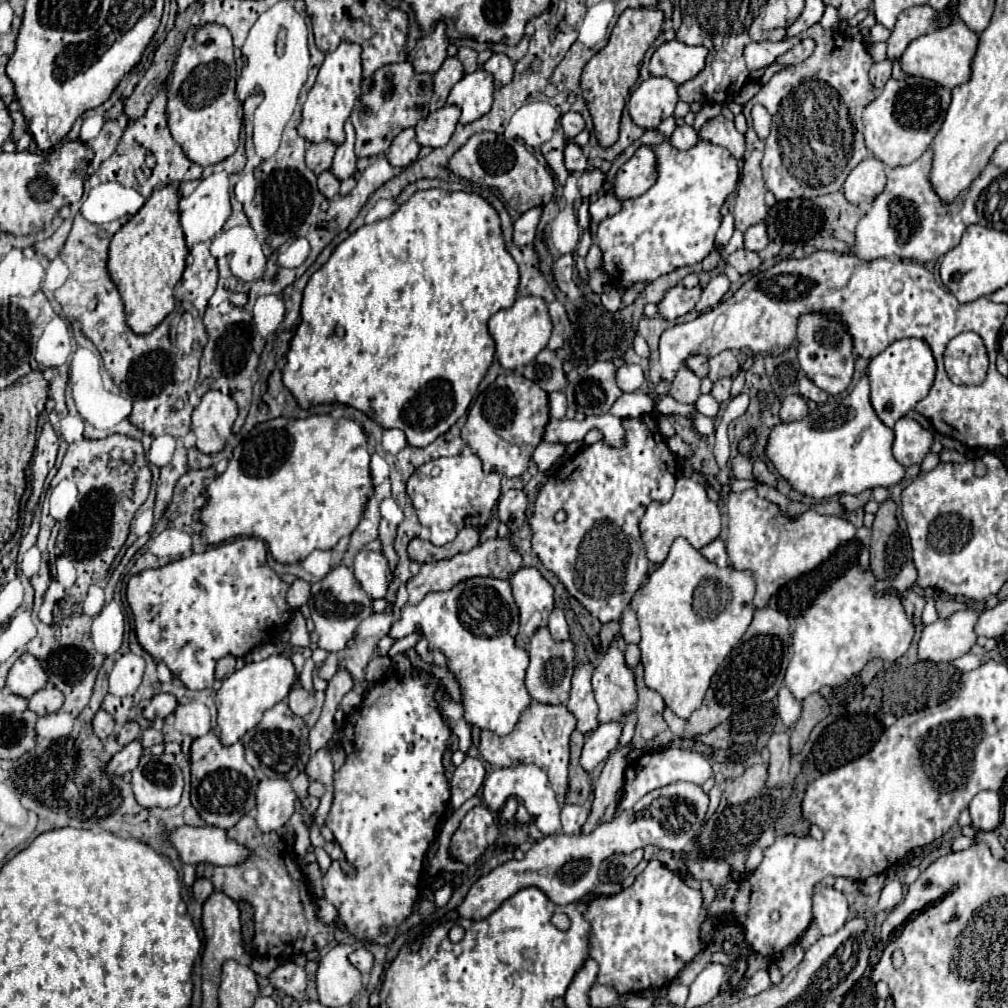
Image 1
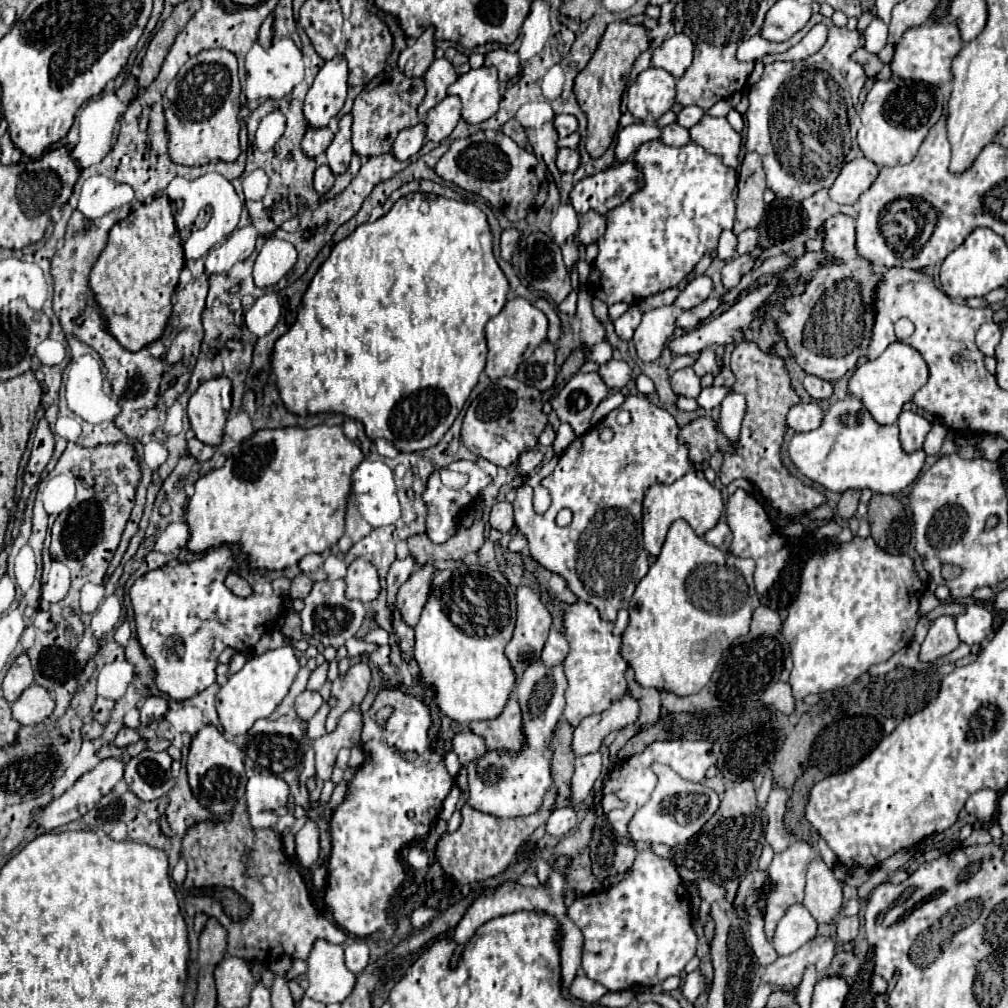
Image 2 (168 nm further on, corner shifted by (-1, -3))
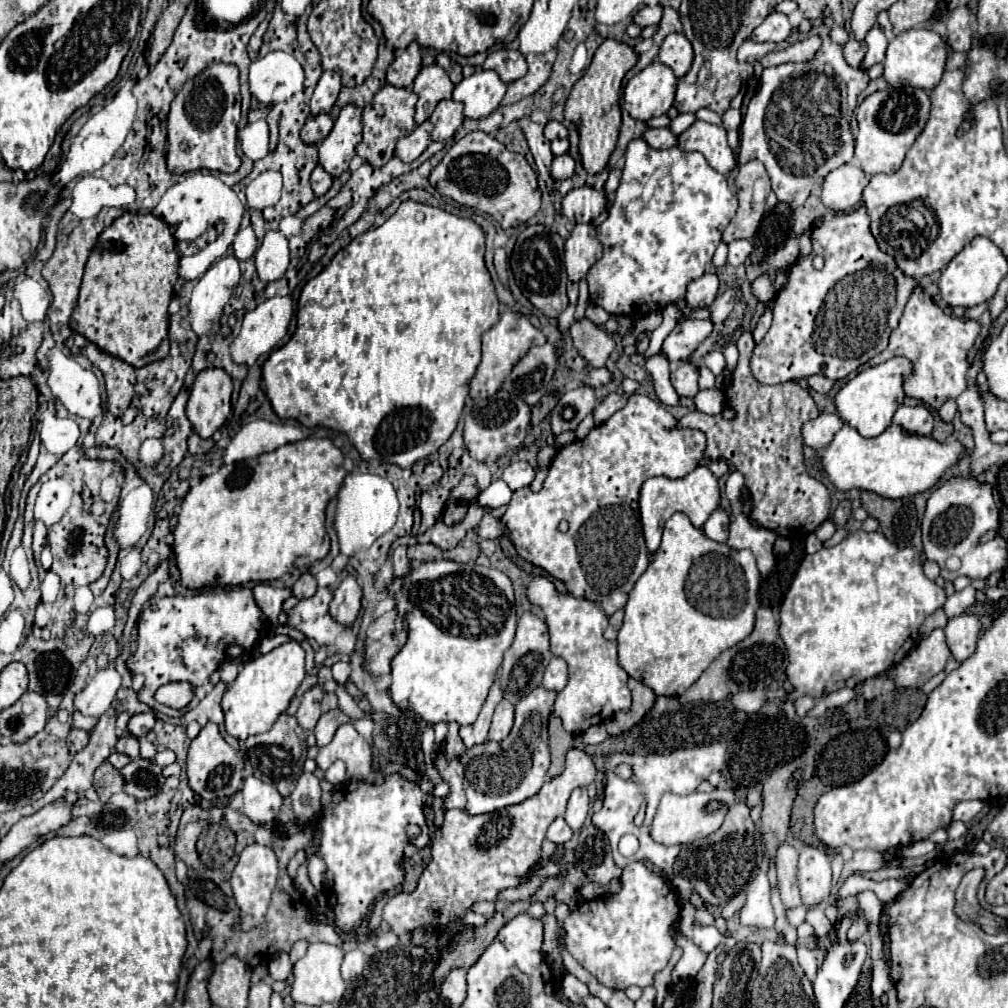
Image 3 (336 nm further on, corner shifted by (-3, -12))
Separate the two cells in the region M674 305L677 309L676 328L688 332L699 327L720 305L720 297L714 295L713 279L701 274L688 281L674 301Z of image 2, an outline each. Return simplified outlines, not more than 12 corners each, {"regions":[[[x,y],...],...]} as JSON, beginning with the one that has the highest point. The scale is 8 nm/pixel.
{"regions":[[[701,274],[685,283],[674,305],[691,310],[714,295],[713,279]],[[712,295],[691,310],[677,312],[675,327],[694,330],[720,305]]]}

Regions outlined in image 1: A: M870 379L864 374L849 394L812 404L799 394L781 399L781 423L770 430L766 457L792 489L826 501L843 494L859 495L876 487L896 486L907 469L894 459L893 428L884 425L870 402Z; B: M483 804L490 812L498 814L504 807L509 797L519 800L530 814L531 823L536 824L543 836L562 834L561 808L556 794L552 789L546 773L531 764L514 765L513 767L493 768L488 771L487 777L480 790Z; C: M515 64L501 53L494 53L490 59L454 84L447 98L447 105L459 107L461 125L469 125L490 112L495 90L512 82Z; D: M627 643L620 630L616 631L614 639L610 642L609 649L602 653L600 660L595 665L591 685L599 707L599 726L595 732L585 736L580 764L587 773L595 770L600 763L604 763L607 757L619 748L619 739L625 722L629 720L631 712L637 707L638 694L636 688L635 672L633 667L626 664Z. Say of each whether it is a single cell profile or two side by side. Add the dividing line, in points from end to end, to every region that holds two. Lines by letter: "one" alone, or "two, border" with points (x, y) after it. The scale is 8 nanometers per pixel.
A: two, border (810, 405), (804, 416), (799, 419), (782, 422)
B: one
C: two, border (480, 68), (492, 76), (495, 89)
D: two, border (630, 712), (626, 711), (622, 715), (621, 720), (609, 720), (599, 724)

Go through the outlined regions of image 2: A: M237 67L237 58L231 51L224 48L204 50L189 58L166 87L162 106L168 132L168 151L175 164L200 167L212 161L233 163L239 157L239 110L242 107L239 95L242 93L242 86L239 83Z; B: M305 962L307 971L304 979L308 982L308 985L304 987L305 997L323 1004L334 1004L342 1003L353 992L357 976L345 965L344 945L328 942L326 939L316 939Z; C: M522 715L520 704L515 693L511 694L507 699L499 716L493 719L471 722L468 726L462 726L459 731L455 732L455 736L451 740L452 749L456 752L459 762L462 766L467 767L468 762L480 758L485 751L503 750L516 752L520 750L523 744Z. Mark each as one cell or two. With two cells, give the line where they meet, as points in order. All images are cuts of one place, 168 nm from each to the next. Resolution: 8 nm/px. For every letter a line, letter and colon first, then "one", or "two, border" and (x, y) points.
A: one
B: one
C: two, border (467, 726), (483, 738), (488, 748)

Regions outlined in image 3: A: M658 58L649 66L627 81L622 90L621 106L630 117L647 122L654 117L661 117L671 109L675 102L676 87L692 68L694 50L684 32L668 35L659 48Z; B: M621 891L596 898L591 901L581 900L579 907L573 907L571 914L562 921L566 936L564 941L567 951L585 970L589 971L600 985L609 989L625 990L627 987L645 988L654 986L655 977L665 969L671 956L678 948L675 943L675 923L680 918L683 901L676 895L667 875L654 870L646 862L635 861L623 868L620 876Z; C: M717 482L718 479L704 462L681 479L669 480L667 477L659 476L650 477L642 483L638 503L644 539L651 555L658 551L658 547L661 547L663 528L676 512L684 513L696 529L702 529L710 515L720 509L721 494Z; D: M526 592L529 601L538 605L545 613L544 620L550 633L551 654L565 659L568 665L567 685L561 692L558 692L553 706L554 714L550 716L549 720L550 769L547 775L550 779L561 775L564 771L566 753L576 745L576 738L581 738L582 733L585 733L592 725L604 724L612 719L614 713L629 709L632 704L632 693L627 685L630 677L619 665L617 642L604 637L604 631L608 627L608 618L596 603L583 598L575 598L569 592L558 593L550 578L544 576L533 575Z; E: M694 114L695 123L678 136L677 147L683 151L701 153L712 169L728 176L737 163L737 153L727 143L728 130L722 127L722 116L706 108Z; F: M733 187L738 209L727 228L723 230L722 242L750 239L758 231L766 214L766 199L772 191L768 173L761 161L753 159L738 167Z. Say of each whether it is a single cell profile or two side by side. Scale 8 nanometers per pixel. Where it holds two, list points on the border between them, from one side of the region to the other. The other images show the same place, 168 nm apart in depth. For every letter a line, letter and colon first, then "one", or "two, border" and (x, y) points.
A: two, border (656, 59), (663, 62), (678, 79)
B: one
C: one
D: two, border (553, 714), (561, 721), (562, 726), (576, 737)
E: two, border (696, 120), (705, 120), (721, 126)
F: one

